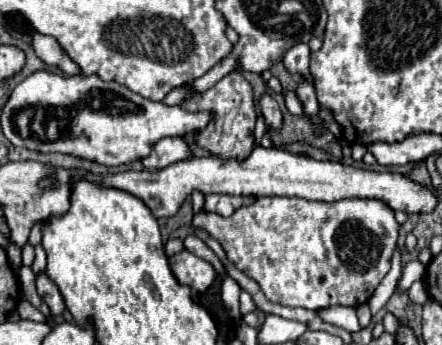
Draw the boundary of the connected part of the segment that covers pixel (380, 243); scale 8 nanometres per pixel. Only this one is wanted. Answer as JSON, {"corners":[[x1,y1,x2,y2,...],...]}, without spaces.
{"corners":[[258,197,252,205,236,209,232,217,198,211,192,219,192,225,210,233,222,245,228,259,260,285,268,301,314,311,330,305,358,307,366,303,378,283,390,271,390,259,396,249,400,229,394,211,388,209,384,201,344,199,324,203,304,201,300,197]]}

